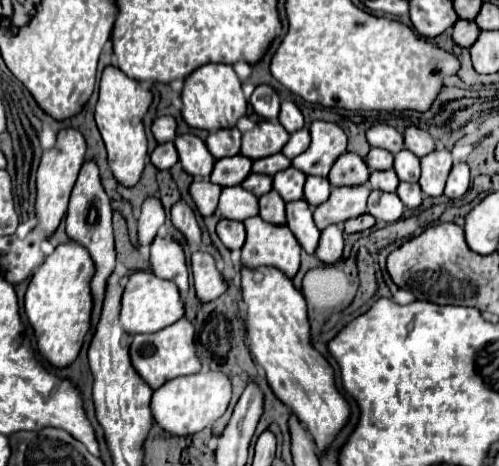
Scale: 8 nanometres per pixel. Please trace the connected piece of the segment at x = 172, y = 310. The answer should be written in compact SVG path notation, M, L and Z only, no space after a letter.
M137 271L128 276L120 304L120 324L128 334L158 332L174 324L182 316L184 316L184 304L174 282L160 280L151 271Z

